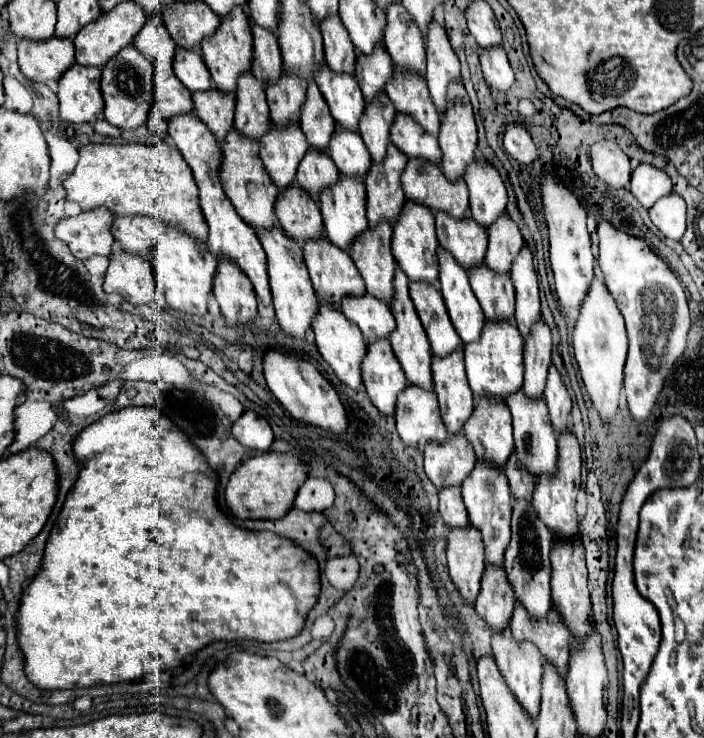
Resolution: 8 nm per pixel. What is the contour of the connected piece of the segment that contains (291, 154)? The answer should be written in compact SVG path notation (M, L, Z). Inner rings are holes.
M272 125L270 131L258 141L258 145L260 159L272 183L276 183L278 191L290 189L296 183L298 165L308 151L308 143L300 127L288 127L280 131Z

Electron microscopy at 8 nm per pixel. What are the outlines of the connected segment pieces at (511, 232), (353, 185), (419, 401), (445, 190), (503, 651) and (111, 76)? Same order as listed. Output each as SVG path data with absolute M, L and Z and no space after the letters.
M502 215L488 229L488 241L490 243L488 243L484 265L488 265L488 269L500 275L508 275L512 271L510 267L516 259L516 253L524 247L524 239L516 223L508 215Z
M342 179L320 195L324 231L330 243L348 251L358 235L368 229L366 189L360 179Z
M408 385L396 403L396 429L406 447L424 449L428 441L444 443L450 435L440 419L434 391Z
M410 159L402 175L402 189L408 201L420 203L430 211L444 211L454 219L464 219L470 213L468 187L464 181L450 183L438 165L424 159Z
M494 633L492 649L494 649L494 661L508 689L512 691L512 695L516 695L516 701L524 707L526 715L530 715L530 719L536 719L540 709L540 681L542 681L542 661L540 653L536 651L536 645L532 645L530 641L516 643L508 633Z
M126 47L124 51L120 51L118 57L106 63L106 67L102 69L102 97L106 103L104 119L122 131L138 129L148 121L154 99L152 91L154 91L152 63L146 57L142 57L142 53L136 47Z

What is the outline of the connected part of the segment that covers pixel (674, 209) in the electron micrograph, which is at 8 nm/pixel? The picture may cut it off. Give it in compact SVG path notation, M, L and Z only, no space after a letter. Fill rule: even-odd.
M670 193L664 199L658 199L650 209L650 221L656 229L674 241L680 241L686 231L686 203L680 195Z

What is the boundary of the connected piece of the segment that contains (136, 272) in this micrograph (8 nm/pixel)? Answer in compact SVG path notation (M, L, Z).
M114 251L110 255L110 267L104 277L104 291L108 295L120 295L136 307L150 305L154 295L152 263L144 257Z

